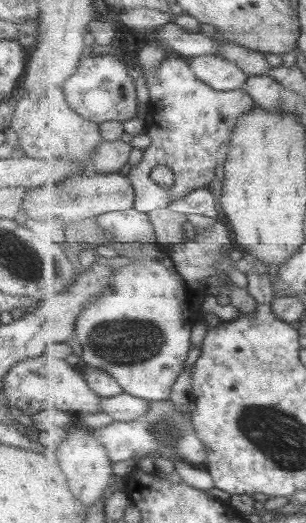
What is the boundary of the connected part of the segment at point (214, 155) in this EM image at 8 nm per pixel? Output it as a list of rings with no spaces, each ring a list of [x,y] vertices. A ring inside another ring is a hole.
[[[184,56],[166,59],[164,65],[160,65],[155,72],[146,70],[146,66],[143,65],[143,72],[150,91],[150,100],[154,103],[154,113],[150,113],[150,123],[148,123],[150,131],[154,133],[154,143],[146,150],[144,161],[133,169],[128,169],[127,173],[136,188],[138,199],[135,208],[150,213],[160,208],[168,208],[174,201],[184,199],[198,189],[208,188],[208,185],[216,179],[216,169],[220,165],[226,165],[237,127],[241,119],[253,110],[256,100],[245,89],[218,91],[217,88],[206,83],[206,80],[198,77],[193,64]],[[158,165],[167,165],[173,170],[176,177],[174,187],[164,188],[152,179],[152,171]]]

